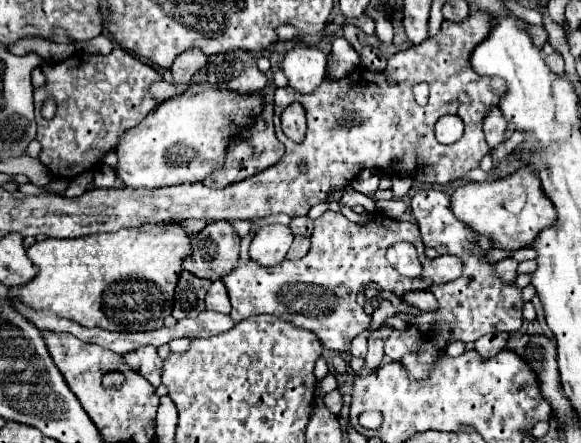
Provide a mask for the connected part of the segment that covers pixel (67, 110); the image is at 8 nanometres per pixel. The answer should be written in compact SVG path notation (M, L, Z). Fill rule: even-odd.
M114 48L106 56L80 52L64 62L44 66L42 72L46 84L34 90L38 122L36 140L42 144L38 160L58 178L72 180L86 170L98 168L102 156L116 148L120 134L140 124L158 104L150 96L148 86L162 76L122 48ZM48 98L54 98L56 102L56 114L52 120L42 118L40 114Z

